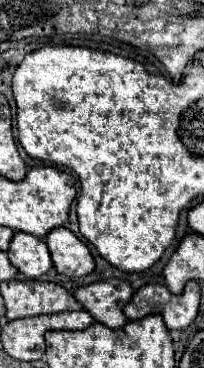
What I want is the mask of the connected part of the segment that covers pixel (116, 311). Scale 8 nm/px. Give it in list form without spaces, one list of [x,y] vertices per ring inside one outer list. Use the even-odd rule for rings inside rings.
[[[101,280],[95,284],[87,284],[75,290],[73,294],[83,308],[97,320],[111,328],[123,328],[127,324],[127,316],[123,314],[123,306],[131,300],[133,288],[127,280]]]

